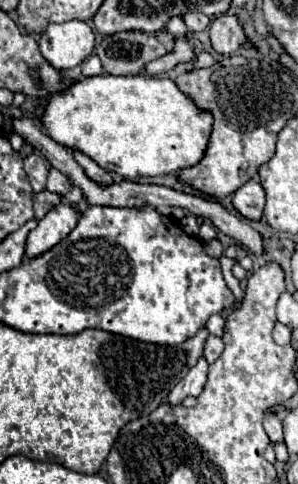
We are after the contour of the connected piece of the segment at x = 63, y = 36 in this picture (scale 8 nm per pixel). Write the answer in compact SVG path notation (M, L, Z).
M82 20L50 24L40 36L40 54L56 68L68 70L82 64L94 50L94 32Z

